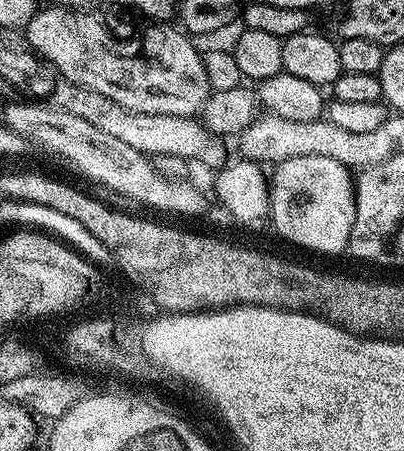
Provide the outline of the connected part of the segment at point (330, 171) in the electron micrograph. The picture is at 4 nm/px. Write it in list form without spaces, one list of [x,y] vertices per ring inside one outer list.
[[[293,156],[274,167],[275,175],[269,178],[271,192],[271,213],[269,222],[287,242],[295,246],[304,246],[307,250],[316,250],[319,254],[343,254],[355,219],[355,188],[353,174],[348,167],[342,166],[329,156]]]

